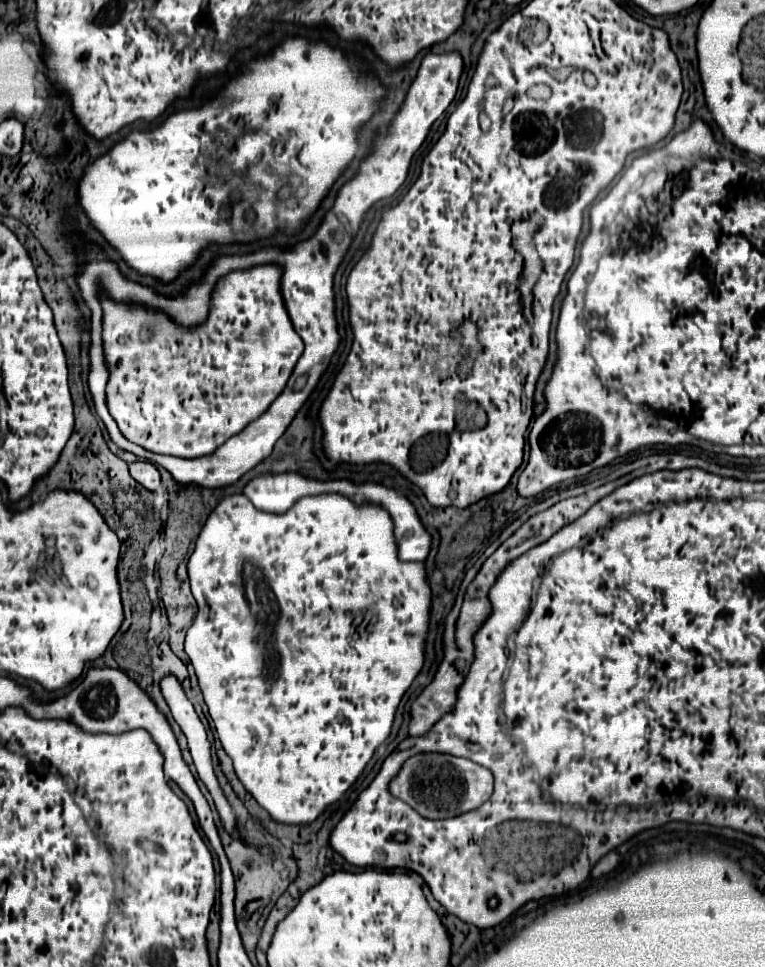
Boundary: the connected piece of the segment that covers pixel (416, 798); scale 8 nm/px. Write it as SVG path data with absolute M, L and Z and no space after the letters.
M418 753L406 759L398 771L398 775L390 781L390 793L404 803L408 803L414 811L420 811L422 817L456 817L460 813L472 811L480 807L492 795L492 773L478 763L468 759L460 759L444 753Z

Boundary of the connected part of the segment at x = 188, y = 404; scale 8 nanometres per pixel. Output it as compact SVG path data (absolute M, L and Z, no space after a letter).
M264 263L220 277L210 297L206 321L194 327L182 327L168 313L148 305L116 301L100 285L98 301L102 305L104 361L110 373L106 383L106 405L128 441L152 453L188 459L202 457L214 453L228 437L242 431L268 409L282 393L304 351L304 343L294 331L284 307L280 275L280 265Z

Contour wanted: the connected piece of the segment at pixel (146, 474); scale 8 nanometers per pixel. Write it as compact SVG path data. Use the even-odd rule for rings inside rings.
M134 461L130 463L130 475L136 483L140 483L148 491L156 491L160 487L160 473L156 465L148 461Z

